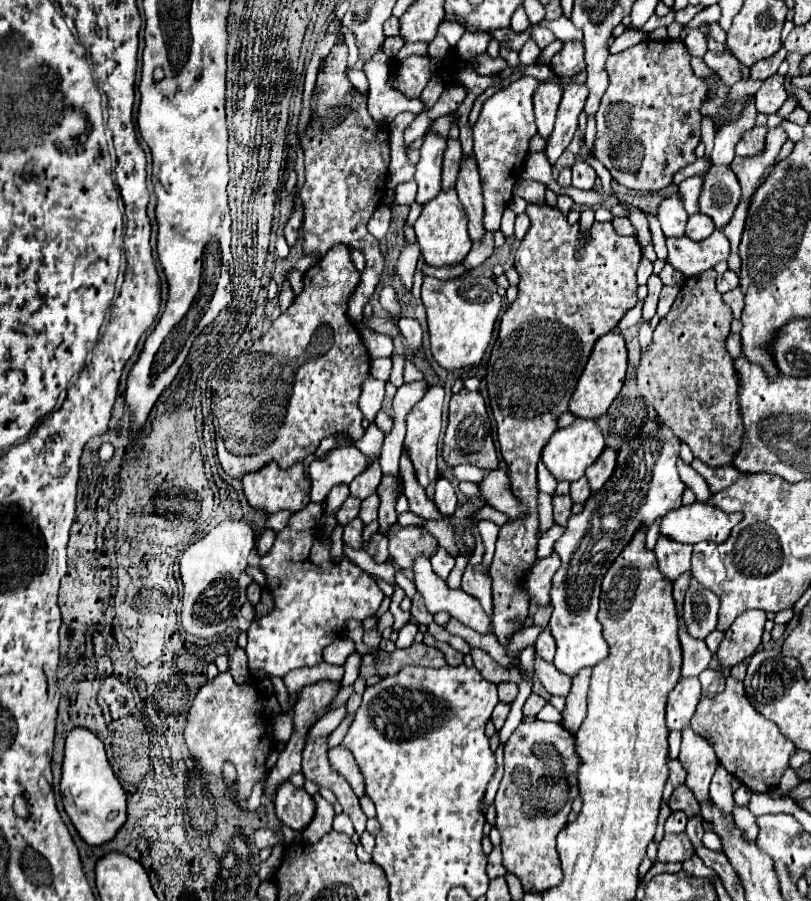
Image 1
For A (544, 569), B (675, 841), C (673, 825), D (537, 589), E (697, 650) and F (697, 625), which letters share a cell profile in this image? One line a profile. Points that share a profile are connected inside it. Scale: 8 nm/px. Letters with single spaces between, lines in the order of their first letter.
A D
B
C
E
F

